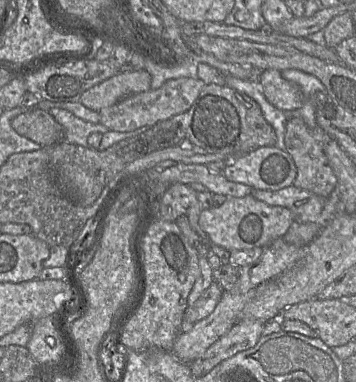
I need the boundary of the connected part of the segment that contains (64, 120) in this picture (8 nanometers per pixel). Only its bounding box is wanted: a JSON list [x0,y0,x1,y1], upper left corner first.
[49,108,109,147]

